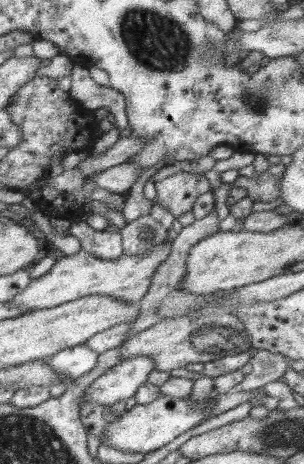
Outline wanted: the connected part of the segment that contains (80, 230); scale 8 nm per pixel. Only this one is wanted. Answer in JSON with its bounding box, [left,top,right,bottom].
[69,220,123,260]

